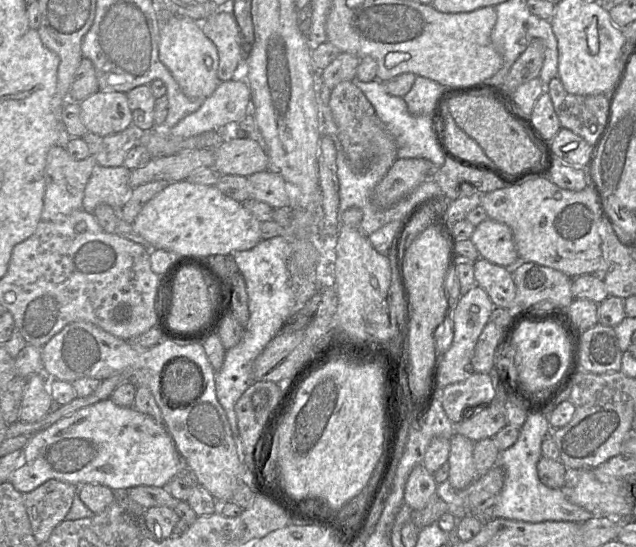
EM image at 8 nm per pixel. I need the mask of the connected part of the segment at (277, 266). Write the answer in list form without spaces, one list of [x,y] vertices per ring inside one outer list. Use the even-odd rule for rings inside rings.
[[[283,236],[261,240],[252,249],[234,254],[235,262],[246,284],[249,320],[243,329],[240,342],[226,350],[221,369],[215,371],[215,388],[217,399],[226,413],[235,440],[239,460],[243,464],[244,452],[234,407],[245,390],[253,384],[252,364],[254,360],[283,329],[291,319],[291,312],[296,309],[296,298],[292,291],[292,280],[287,268],[290,255],[291,241]]]

